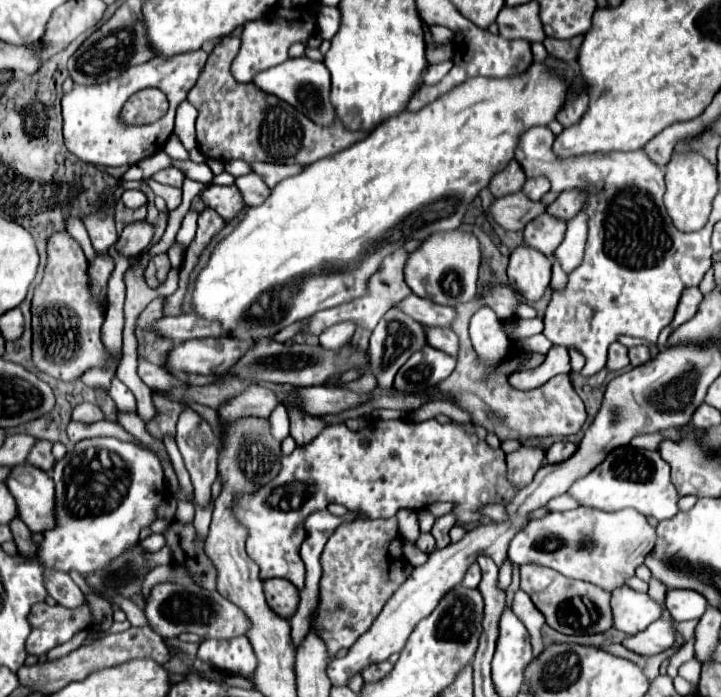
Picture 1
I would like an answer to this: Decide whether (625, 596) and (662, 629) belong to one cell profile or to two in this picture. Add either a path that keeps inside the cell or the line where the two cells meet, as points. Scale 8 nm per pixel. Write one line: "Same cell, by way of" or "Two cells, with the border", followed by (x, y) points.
Two cells, with the border (628, 636), (644, 631), (651, 623), (664, 616)

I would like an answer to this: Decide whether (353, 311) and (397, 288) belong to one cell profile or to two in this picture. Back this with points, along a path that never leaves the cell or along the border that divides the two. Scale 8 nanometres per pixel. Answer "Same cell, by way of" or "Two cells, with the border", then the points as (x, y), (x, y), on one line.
Same cell, by way of (363, 313)

